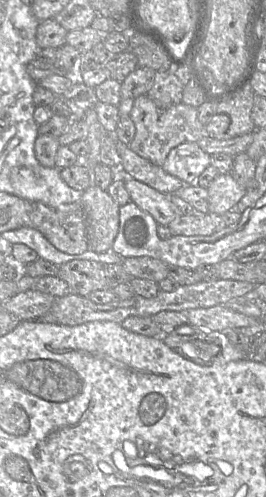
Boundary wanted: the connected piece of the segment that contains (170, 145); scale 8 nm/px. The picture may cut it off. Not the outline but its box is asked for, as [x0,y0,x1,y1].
[129,95,207,167]

